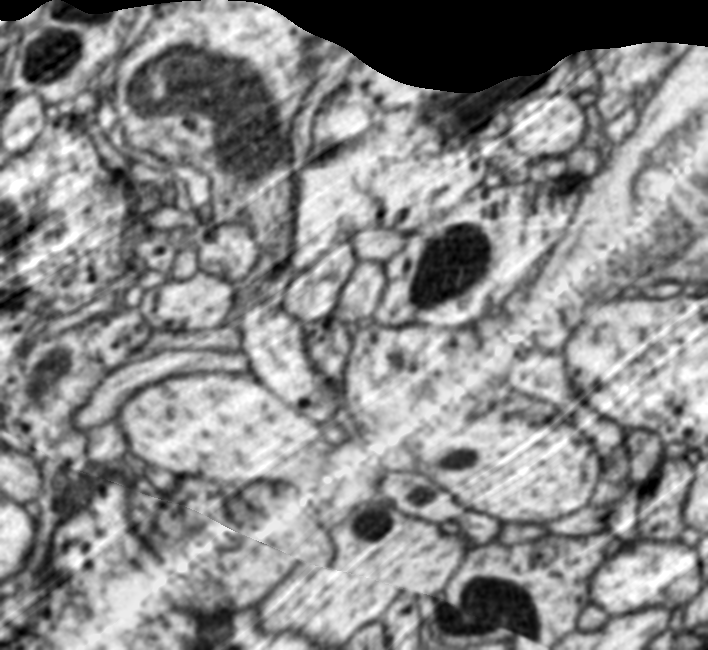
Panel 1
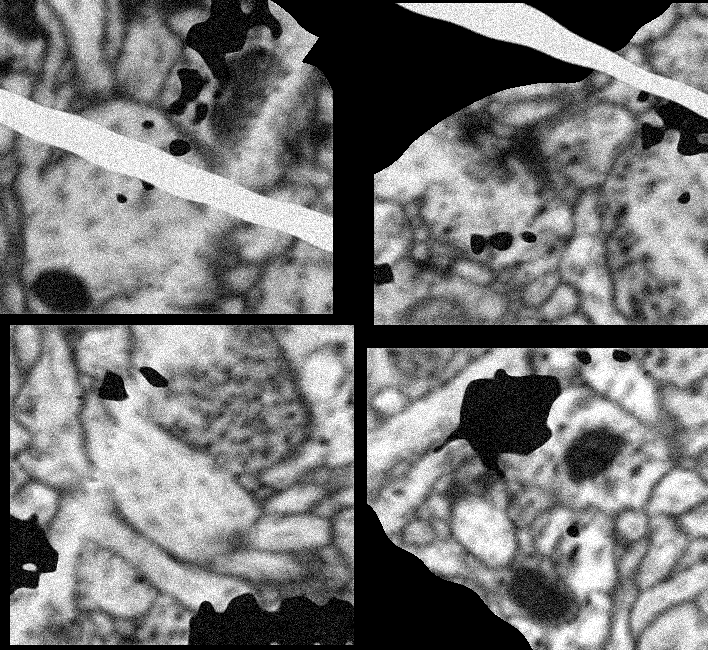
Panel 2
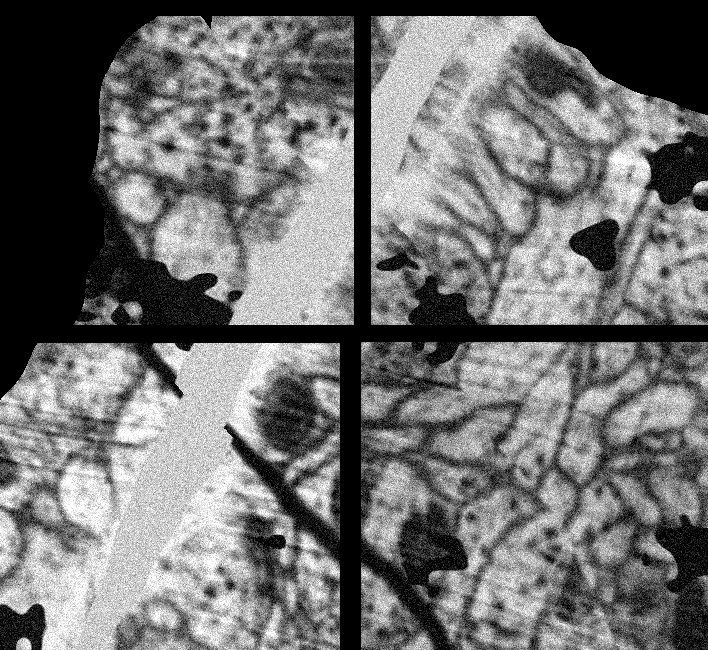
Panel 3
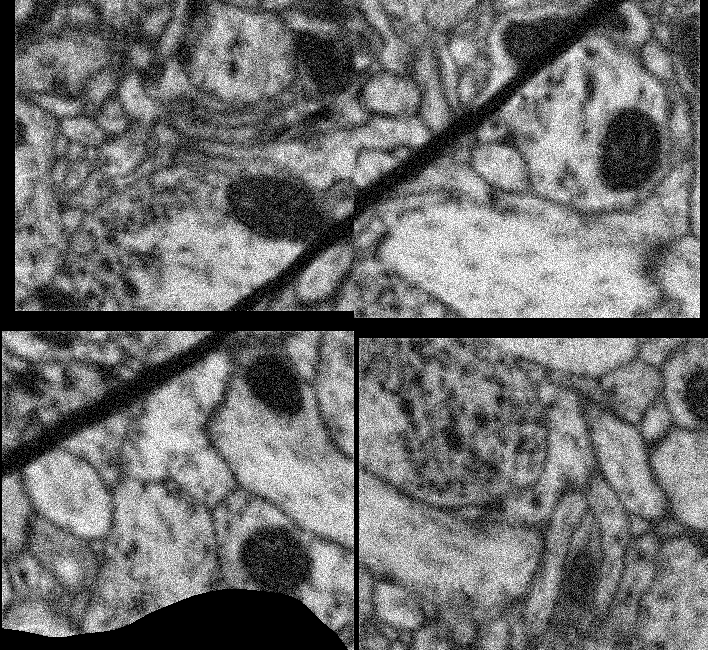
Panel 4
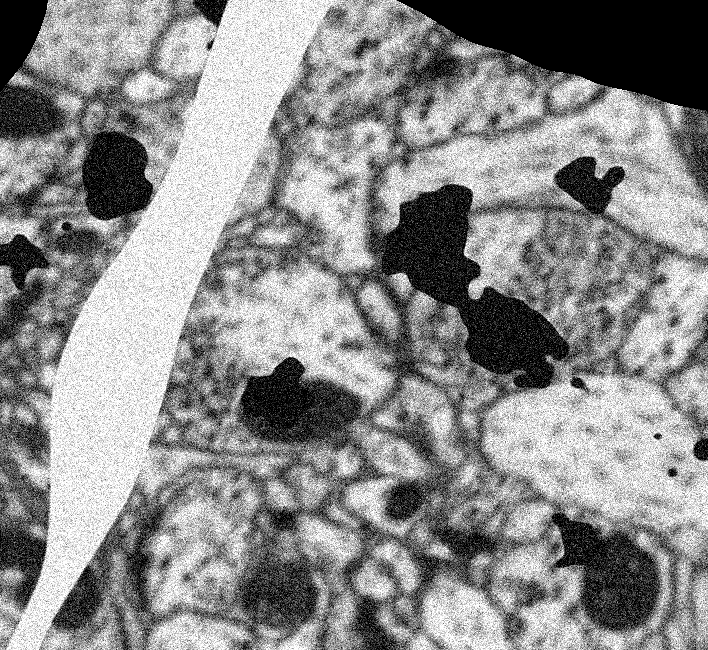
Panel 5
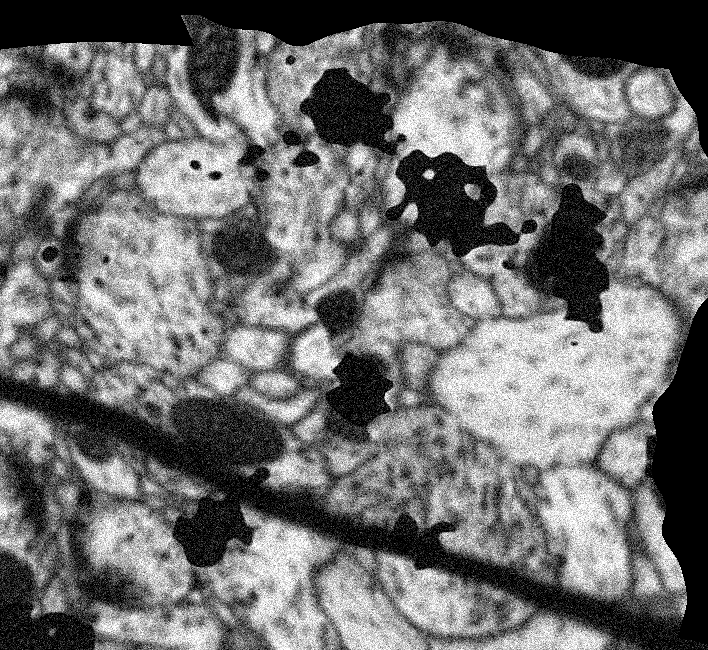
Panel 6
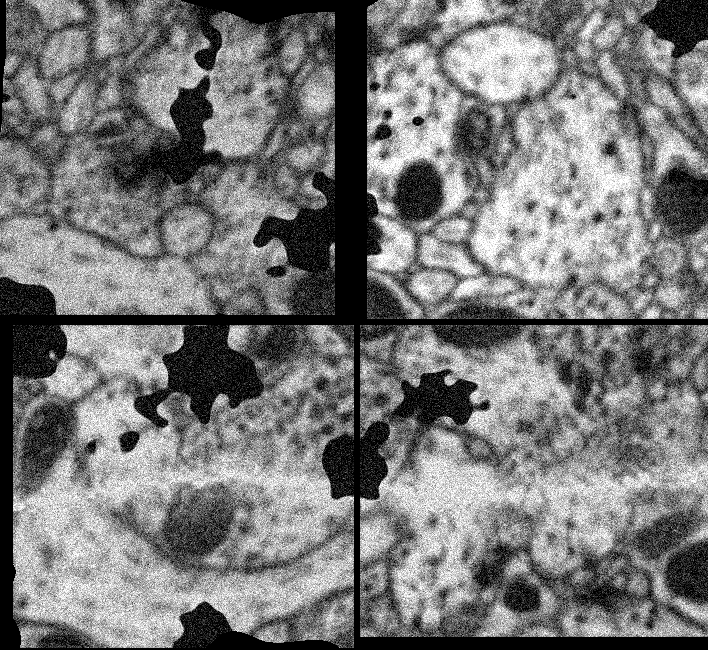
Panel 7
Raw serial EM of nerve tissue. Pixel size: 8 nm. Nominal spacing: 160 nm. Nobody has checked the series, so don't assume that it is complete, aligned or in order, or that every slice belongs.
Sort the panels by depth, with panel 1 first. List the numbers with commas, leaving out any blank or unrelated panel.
1, 2, 3, 4, 5, 6, 7

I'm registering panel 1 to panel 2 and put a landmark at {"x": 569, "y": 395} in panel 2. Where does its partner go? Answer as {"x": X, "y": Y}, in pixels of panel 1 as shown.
{"x": 510, "y": 284}

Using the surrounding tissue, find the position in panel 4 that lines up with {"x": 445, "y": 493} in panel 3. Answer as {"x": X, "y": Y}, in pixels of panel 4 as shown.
{"x": 312, "y": 215}

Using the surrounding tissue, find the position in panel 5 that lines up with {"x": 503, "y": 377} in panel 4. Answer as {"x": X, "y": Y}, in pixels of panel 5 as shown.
{"x": 574, "y": 345}

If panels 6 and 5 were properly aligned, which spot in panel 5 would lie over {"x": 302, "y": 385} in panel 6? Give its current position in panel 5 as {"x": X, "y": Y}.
{"x": 381, "y": 472}

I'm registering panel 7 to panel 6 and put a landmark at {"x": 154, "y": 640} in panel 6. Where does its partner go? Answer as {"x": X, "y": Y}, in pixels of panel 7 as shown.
{"x": 564, "y": 616}

